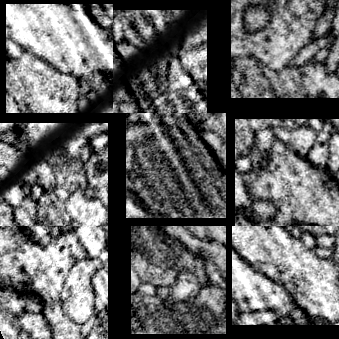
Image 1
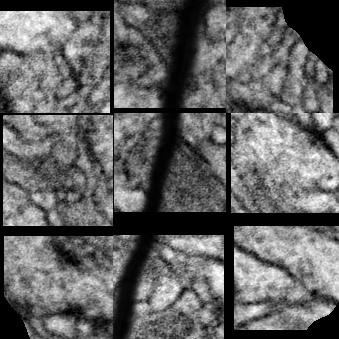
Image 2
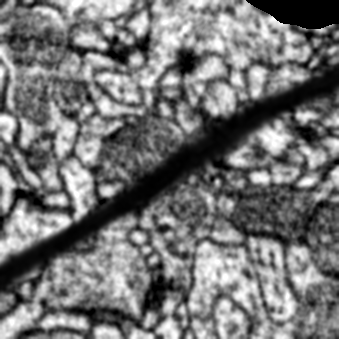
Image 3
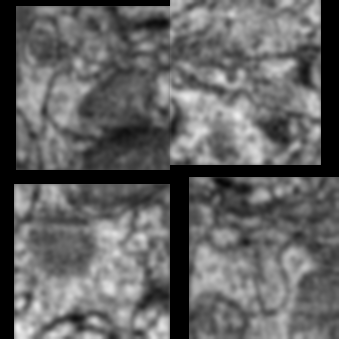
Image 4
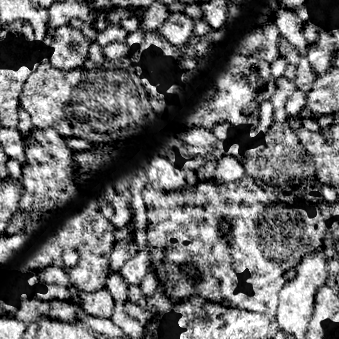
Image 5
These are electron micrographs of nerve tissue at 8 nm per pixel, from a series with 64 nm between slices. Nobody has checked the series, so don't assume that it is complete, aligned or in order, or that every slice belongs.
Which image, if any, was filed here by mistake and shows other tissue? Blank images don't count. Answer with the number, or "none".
none

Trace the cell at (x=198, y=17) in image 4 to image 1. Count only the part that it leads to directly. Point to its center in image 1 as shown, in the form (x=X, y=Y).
(x=14, y=194)

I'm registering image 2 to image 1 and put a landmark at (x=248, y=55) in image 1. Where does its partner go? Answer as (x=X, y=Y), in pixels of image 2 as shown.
(x=217, y=59)

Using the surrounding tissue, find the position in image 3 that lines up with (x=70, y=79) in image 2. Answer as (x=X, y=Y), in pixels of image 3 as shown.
(x=316, y=129)

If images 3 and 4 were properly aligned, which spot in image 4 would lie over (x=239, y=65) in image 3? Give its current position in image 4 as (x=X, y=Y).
(x=174, y=11)

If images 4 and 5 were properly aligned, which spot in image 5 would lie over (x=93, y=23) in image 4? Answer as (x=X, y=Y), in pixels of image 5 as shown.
(x=66, y=18)

